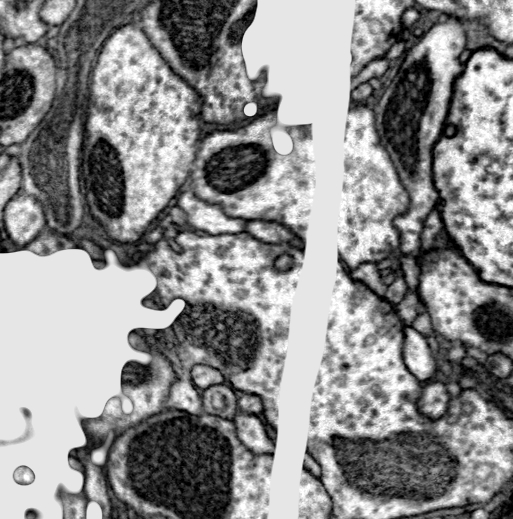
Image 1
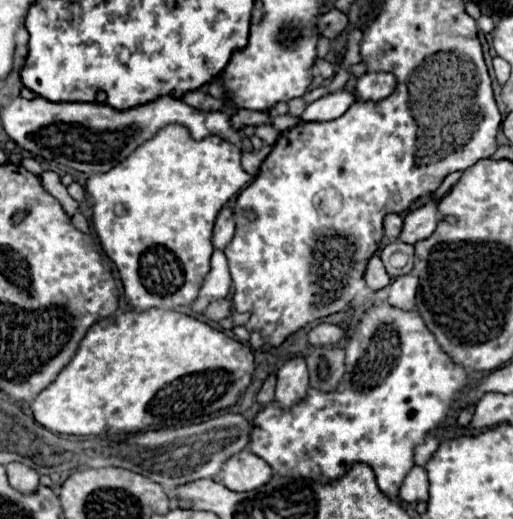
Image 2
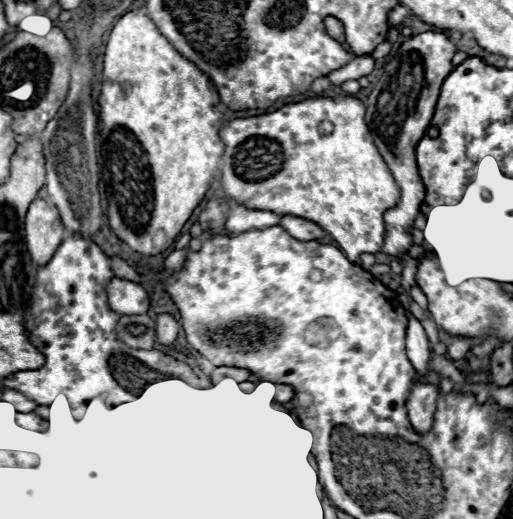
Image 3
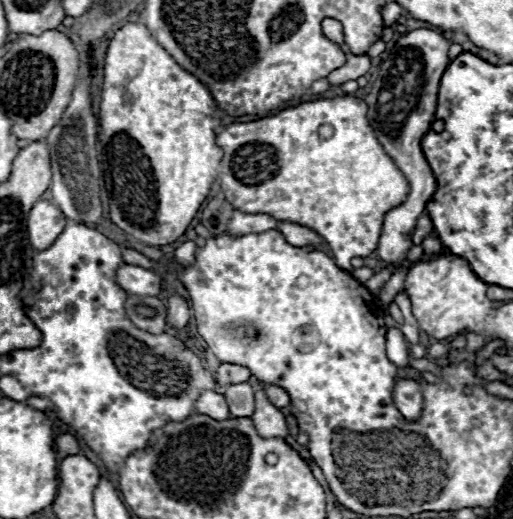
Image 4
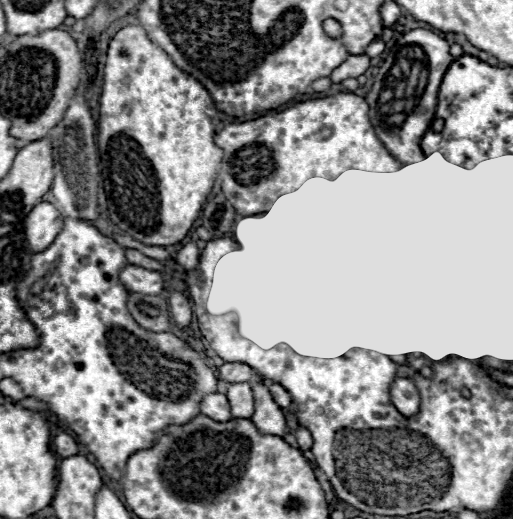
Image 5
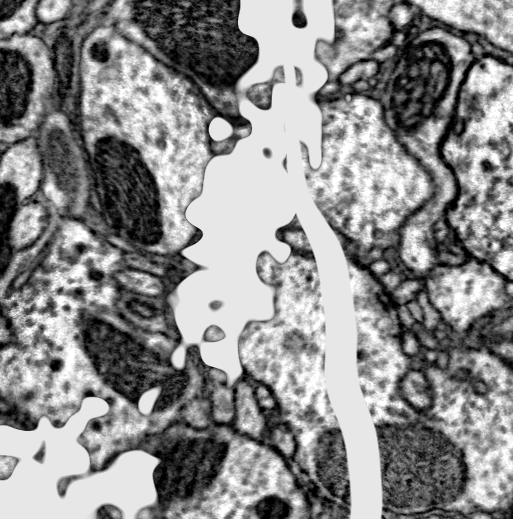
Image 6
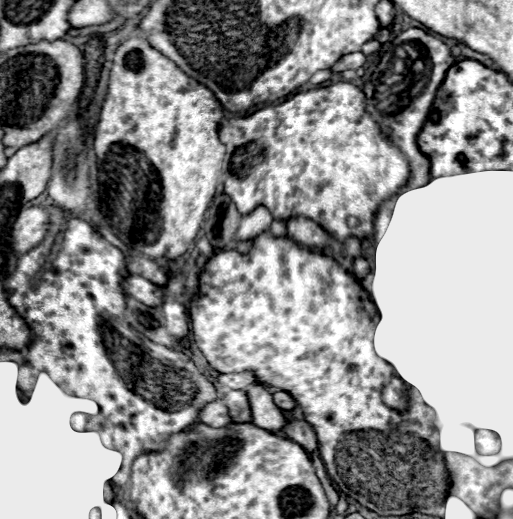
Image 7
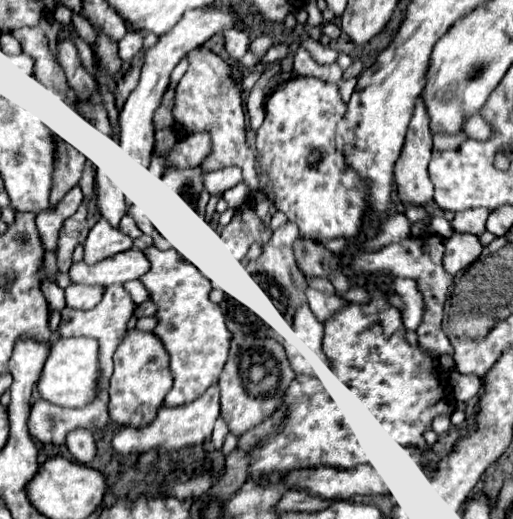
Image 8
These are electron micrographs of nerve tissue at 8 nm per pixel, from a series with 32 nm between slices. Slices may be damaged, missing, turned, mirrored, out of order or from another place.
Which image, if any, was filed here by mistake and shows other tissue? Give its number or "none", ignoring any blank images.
8

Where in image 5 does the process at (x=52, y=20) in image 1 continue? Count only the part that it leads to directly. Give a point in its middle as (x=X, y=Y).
(x=82, y=0)

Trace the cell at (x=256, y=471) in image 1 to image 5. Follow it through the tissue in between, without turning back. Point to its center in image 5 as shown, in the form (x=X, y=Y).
(x=248, y=503)

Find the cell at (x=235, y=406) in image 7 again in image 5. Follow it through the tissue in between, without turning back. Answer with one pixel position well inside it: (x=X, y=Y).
(x=240, y=395)

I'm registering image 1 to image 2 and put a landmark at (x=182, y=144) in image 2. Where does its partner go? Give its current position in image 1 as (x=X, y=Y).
(x=390, y=204)

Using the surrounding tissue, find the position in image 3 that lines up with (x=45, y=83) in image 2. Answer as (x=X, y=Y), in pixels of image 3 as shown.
(x=462, y=79)

